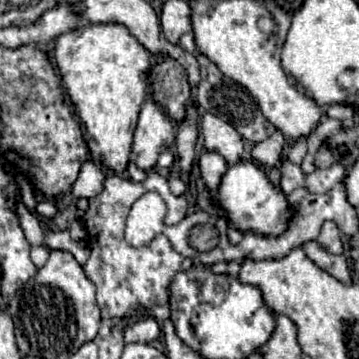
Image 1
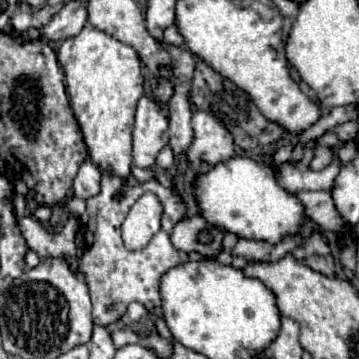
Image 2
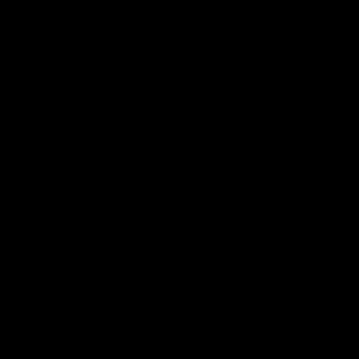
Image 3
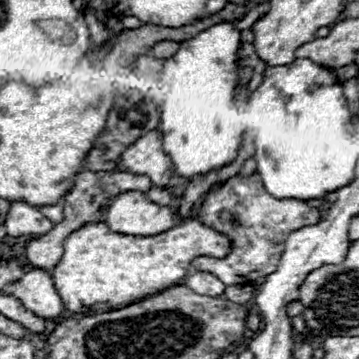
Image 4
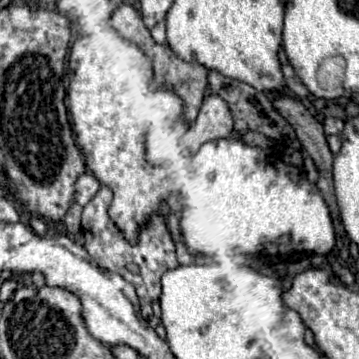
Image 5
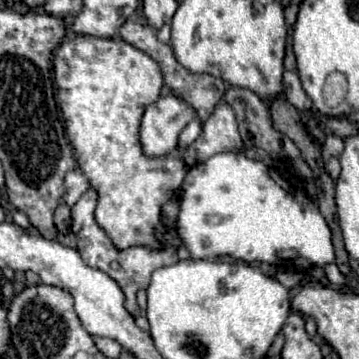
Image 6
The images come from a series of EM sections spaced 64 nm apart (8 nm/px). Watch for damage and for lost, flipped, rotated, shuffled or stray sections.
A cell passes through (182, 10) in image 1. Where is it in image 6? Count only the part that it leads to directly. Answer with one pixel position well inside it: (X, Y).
(161, 7)

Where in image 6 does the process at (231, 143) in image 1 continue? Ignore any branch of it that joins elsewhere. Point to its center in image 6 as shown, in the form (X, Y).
(220, 133)

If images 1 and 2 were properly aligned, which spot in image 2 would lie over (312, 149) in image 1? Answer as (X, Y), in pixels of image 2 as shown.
(312, 151)

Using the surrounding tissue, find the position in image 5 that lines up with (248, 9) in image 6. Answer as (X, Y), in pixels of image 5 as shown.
(241, 3)

